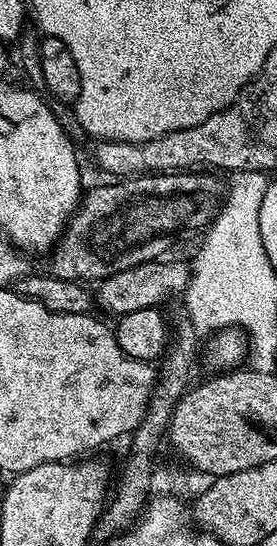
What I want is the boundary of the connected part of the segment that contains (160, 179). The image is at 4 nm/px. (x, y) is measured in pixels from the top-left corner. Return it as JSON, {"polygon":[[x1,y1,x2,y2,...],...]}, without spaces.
{"polygon":[[188,170,186,172,168,172,166,174,140,174,134,178,123,178,118,182,107,182,111,184,99,184,96,188,86,189,85,195,82,197,78,208,71,214,71,219,67,221,66,228,63,229,63,234,59,238,59,243,55,245,50,253,51,259,50,271,57,278,65,278,66,280,77,280,80,282,98,282,103,280,109,274,117,274,117,270,129,270,129,266,137,266,144,264,150,260,157,260,168,255,167,252,174,246,178,240,183,240,186,236,191,236,202,233,204,230,211,227,214,219,219,214,220,208,225,203,225,184,218,180,218,175,208,174,203,170]]}

